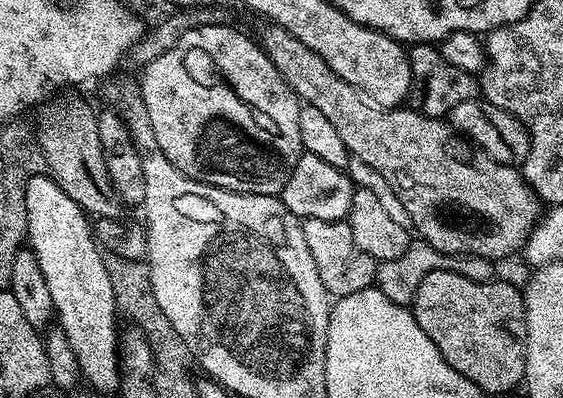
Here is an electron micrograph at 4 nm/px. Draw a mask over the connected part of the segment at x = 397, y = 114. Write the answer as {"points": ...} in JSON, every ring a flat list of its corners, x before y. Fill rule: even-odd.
{"points":[[269,23,269,24,266,24,266,26,267,26,267,27,266,27,266,29,265,29,265,30,263,30,263,31,262,31,262,33,261,33,261,37,260,37,260,36,259,36,259,44,260,44,260,46,261,46,261,48,262,48,262,49,264,49,264,51,265,51,265,54,267,54,267,56,269,56,269,58,270,58,270,59,271,59,271,63,275,63,275,69,276,69,276,70,277,70,277,71,279,71,279,73,280,73,280,74,281,74,281,75,283,75,283,79,284,79,284,80,285,80,285,82,286,82,286,83,288,83,288,85,290,85,290,87,291,87,291,88,293,88,293,92,294,92,294,93,296,93,296,94,297,94,297,96,298,96,298,98,300,98,300,100,301,100,301,101,302,101,302,102,304,102,304,104,305,104,305,105,310,105,310,106,311,106,311,107,315,107,315,108,317,108,317,110,319,110,319,111,320,111,320,112,322,112,322,114,323,114,323,115,324,115,324,116,326,116,326,118,327,118,327,119,328,119,328,120,330,120,330,122,331,122,331,123,332,123,332,124,333,124,333,125,334,125,334,127,335,127,335,131,336,131,336,132,338,132,338,134,339,134,339,136,340,136,340,137,341,137,341,138,343,138,343,143,347,143,347,151,348,151,348,152,349,152,349,156,350,156,350,157,358,157,358,158,359,158,359,159,363,159,363,163,367,163,367,165,368,165,368,166,369,166,369,167,375,167,375,171,379,171,379,172,380,172,380,173,381,173,381,174,382,174,382,175,383,175,383,179,387,179,387,183,391,183,391,187,392,187,392,188,393,188,393,190,394,190,394,191,395,191,395,195,399,195,399,203,403,203,403,207,407,207,407,215,411,215,411,226,412,226,412,228,413,228,413,229,414,229,414,230,415,230,415,233,416,233,416,229,417,229,417,233,416,233,416,236,417,236,417,237,418,237,418,238,420,238,420,240,423,240,423,241,428,241,428,242,429,242,429,245,430,245,430,246,431,246,431,247,435,247,435,251,443,251,443,252,444,252,444,253,455,253,455,252,458,252,458,250,460,250,460,252,461,252,461,253,462,253,462,254,465,254,465,255,472,255,472,256,475,256,475,257,485,257,485,258,487,258,487,260,488,260,488,261,491,261,491,262,494,262,494,263,500,263,500,261,501,261,501,260,503,260,503,259,504,259,504,257,509,257,509,256,511,256,511,255,512,255,512,253,513,253,513,252,515,252,515,251,516,251,516,249,517,249,517,252,518,252,518,251,521,251,521,250,524,250,524,247,525,247,525,241,526,241,526,239,528,239,528,238,529,238,529,236,530,236,530,235,531,235,531,231,532,231,532,230,533,230,533,229,534,229,534,227,535,227,535,226,536,226,536,225,537,225,537,222,538,222,538,220,539,220,539,218,540,218,540,216,541,216,541,214,542,214,542,212,543,212,543,205,542,205,542,202,541,202,541,201,540,201,540,200,539,200,539,198,538,198,538,196,537,196,537,193,536,193,536,192,535,192,535,191,534,191,534,190,533,190,533,189,532,189,532,188,531,188,531,187,530,187,530,185,529,185,529,184,527,184,527,182,526,182,526,181,525,181,525,175,524,175,524,172,522,172,522,170,521,170,521,169,520,169,520,168,517,168,517,167,514,167,514,166,511,166,511,165,504,165,504,164,503,164,503,163,499,163,499,162,498,162,498,161,496,161,496,160,495,160,495,159,491,159,491,158,490,158,490,157,488,157,488,155,486,155,486,153,484,153,484,151,482,151,482,149,479,149,479,148,476,148,476,147,474,147,474,146,473,146,473,145,472,145,472,144,470,144,470,142,469,142,469,141,468,141,468,140,466,140,466,138,464,138,464,137,462,137,462,136,461,136,461,134,460,134,460,133,458,133,458,132,457,132,457,130,456,130,456,129,454,129,454,128,453,128,453,126,452,126,452,125,450,125,450,124,449,124,449,122,448,122,448,120,445,120,445,119,442,119,442,118,439,118,439,117,429,117,429,116,427,116,427,114,426,114,426,113,423,113,423,112,420,112,420,111,418,111,418,110,417,110,417,109,416,109,416,108,413,108,413,107,398,107,398,108,396,108,396,109,388,109,388,108,387,108,387,107,383,107,383,106,382,106,382,105,380,105,380,104,379,104,379,103,375,103,375,102,374,102,374,101,373,101,373,100,372,100,372,99,370,99,370,98,369,98,369,97,368,97,368,95,366,95,366,93,360,93,360,91,358,91,358,89,357,89,357,88,355,88,355,87,354,87,354,86,353,86,353,85,352,85,352,84,351,84,351,83,347,83,347,82,346,82,346,81,344,81,344,80,343,80,343,79,339,79,339,75,335,75,335,71,331,71,331,67,327,67,327,63,323,63,323,59,319,59,319,55,315,55,315,51,311,51,311,47,306,47,306,46,305,46,305,44,304,44,304,43,303,43,303,42,301,42,301,41,300,41,300,39,295,39,295,35,291,35,291,31,287,31,287,30,286,30,286,29,285,29,285,28,283,28,283,27,282,27,282,26,281,26,281,25,278,25,278,24,276,24,276,23],[448,201,450,201,450,203,451,203,451,204,453,204,453,205,462,205,462,207,463,207,463,208,465,208,465,209,470,209,470,211,471,211,471,212,473,212,473,213,478,213,478,215,479,215,479,216,481,216,481,217,482,217,482,219,483,219,483,220,485,220,485,221,490,221,490,223,491,223,491,224,493,224,493,229,489,229,489,230,487,230,487,231,486,231,486,233,481,233,481,234,479,234,479,235,478,235,478,237,461,237,461,238,459,238,459,239,458,239,458,241,457,241,457,233,456,233,456,231,455,231,455,230,453,230,453,229,448,229,448,227,447,227,447,226,445,226,445,225,444,225,444,223,443,223,443,222,441,222,441,221,440,221,440,219,439,219,439,218,437,218,437,208,439,208,439,207,440,207,440,205,445,205,445,204,447,204,447,203,448,203]]}

